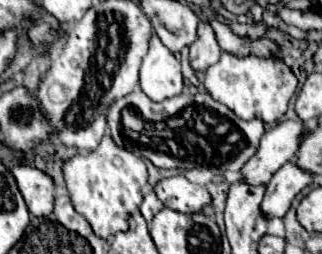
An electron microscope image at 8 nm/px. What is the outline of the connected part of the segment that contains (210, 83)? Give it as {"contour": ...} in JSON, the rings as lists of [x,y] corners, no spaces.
{"contour":[[[223,52],[221,60],[207,68],[205,72],[205,88],[209,94],[225,104],[229,110],[233,110],[243,120],[259,118],[263,122],[277,122],[285,116],[291,96],[297,90],[297,78],[287,68],[287,64],[279,58],[235,58],[227,52]]]}

